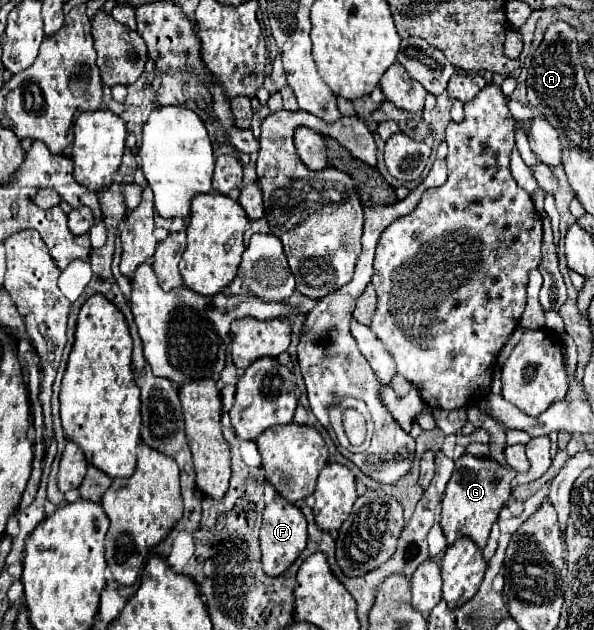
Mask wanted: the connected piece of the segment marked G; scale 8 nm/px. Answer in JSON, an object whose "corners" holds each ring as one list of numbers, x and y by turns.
{"corners":[[464,453,456,461,456,469,442,497,442,515,440,515,440,525,448,545,452,545,458,537,470,537,478,547,486,545,486,539,490,535,494,521,498,519,500,509,506,505,510,497,510,481,514,477,516,477,514,469,502,467,498,461,490,457,474,457]]}

